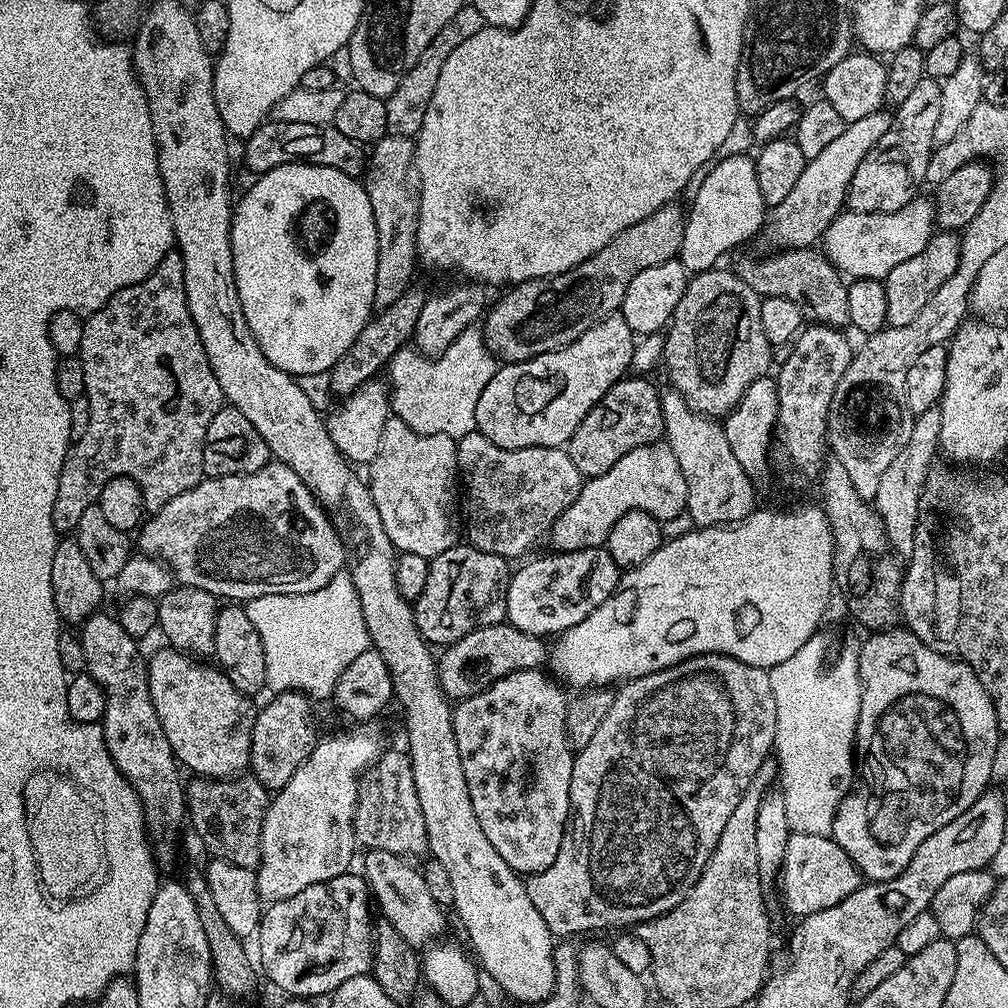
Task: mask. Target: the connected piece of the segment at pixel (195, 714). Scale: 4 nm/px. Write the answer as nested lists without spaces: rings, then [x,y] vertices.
[[[163,646],[152,657],[147,657],[148,693],[152,705],[166,734],[166,742],[170,742],[172,753],[185,769],[196,772],[200,778],[232,778],[248,768],[248,751],[252,737],[252,721],[254,707],[247,695],[239,692],[230,682],[227,674],[219,667],[205,662],[189,653],[173,646]]]

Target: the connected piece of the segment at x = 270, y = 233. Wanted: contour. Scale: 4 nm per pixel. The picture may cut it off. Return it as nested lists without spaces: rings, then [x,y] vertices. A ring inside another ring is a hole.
[[[317,164],[278,166],[269,172],[259,173],[253,180],[256,181],[249,186],[248,193],[241,200],[239,197],[232,214],[232,261],[236,267],[236,278],[237,281],[242,282],[245,293],[264,292],[260,300],[256,296],[250,297],[249,300],[247,297],[246,300],[249,309],[256,308],[260,304],[260,309],[256,312],[258,319],[270,319],[276,312],[276,304],[284,303],[288,307],[288,344],[265,343],[264,353],[271,364],[297,378],[319,372],[328,374],[374,316],[372,303],[374,302],[374,274],[378,270],[378,230],[374,226],[374,210],[370,210],[370,198],[366,194],[363,183],[357,177],[347,176],[342,174],[342,170],[334,170]]]

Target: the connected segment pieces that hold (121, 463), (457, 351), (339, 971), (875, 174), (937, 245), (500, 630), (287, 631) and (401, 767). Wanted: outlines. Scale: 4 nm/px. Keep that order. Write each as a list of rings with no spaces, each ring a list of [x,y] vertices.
[[[176,250],[167,252],[158,262],[155,270],[145,280],[118,290],[97,312],[91,313],[84,320],[82,346],[78,355],[82,362],[82,374],[86,377],[83,396],[87,398],[90,406],[90,426],[86,426],[86,434],[82,434],[82,438],[75,440],[69,447],[68,457],[64,460],[58,478],[58,494],[54,498],[52,521],[57,533],[60,534],[75,533],[78,518],[82,518],[82,510],[86,510],[90,505],[97,503],[106,482],[110,482],[119,476],[130,478],[138,485],[144,496],[145,509],[149,513],[157,512],[159,508],[166,506],[166,502],[170,502],[170,498],[178,498],[178,494],[182,494],[194,487],[195,484],[200,483],[201,480],[205,479],[204,443],[206,442],[206,430],[210,426],[210,418],[214,418],[214,414],[218,414],[218,410],[225,407],[226,404],[222,394],[222,386],[218,386],[218,378],[214,378],[214,370],[206,358],[206,350],[202,346],[200,335],[194,326],[194,318],[188,309],[186,294],[184,293],[184,263],[179,251]]]
[[[479,327],[465,328],[441,356],[421,356],[415,347],[405,346],[387,365],[391,411],[420,435],[448,434],[455,438],[477,430],[476,407],[486,382],[495,374],[498,361],[484,345]]]
[[[345,874],[311,884],[294,898],[269,903],[261,915],[258,941],[263,975],[289,997],[327,997],[342,982],[371,973],[373,931],[374,908],[363,875]]]
[[[926,78],[895,109],[892,128],[878,138],[874,150],[858,162],[854,178],[850,178],[847,207],[853,212],[897,212],[911,200],[917,199],[924,179],[930,176],[928,167],[934,151],[934,126],[938,122],[938,113],[942,107],[941,81]]]
[[[943,230],[937,231],[927,246],[918,254],[914,254],[914,258],[898,262],[898,266],[894,266],[894,270],[890,270],[890,274],[883,279],[888,324],[893,328],[901,328],[914,322],[914,318],[918,318],[918,314],[922,311],[922,306],[930,302],[934,290],[938,290],[938,286],[942,286],[942,282],[946,282],[946,278],[954,274],[959,264],[960,236],[955,232]]]
[[[507,622],[474,630],[441,652],[444,653],[439,653],[436,673],[441,690],[452,702],[470,698],[515,672],[539,669],[540,663],[543,660],[545,663],[550,656],[549,645],[541,637],[526,634]]]
[[[341,570],[334,578],[330,578],[330,582],[326,582],[326,586],[322,586],[322,590],[314,590],[310,594],[298,594],[297,596],[263,596],[262,598],[254,598],[247,601],[246,607],[250,622],[254,622],[254,630],[258,630],[258,638],[262,638],[262,646],[264,647],[264,679],[267,687],[269,689],[272,687],[271,691],[273,693],[299,690],[305,694],[311,694],[313,697],[315,697],[314,695],[331,697],[336,691],[336,683],[342,674],[342,670],[346,670],[346,666],[350,666],[350,662],[354,662],[354,658],[358,658],[358,654],[369,651],[370,637],[366,630],[366,622],[362,618],[362,606],[358,602],[356,587],[347,571]]]
[[[385,751],[363,777],[352,826],[365,849],[386,850],[405,858],[423,857],[428,852],[426,818],[422,806],[418,806],[418,790],[414,790],[414,770],[407,751]]]

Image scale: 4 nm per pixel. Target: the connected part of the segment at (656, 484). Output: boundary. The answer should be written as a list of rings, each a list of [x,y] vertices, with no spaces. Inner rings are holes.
[[[667,442],[638,446],[626,458],[618,458],[606,474],[583,481],[573,504],[554,521],[550,539],[557,553],[599,548],[607,545],[614,522],[630,510],[642,510],[663,522],[682,514],[687,506],[686,478],[682,466],[678,466],[678,458],[674,458],[674,450],[670,450]]]

